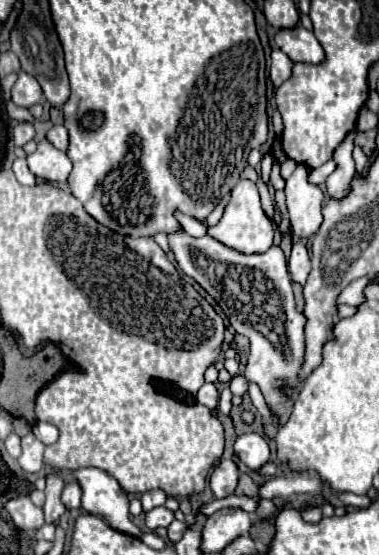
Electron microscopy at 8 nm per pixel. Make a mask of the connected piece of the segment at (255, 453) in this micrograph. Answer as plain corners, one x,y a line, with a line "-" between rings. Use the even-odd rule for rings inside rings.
245,433
237,437
235,441
235,455
241,463
245,463
249,469
259,469
269,461
269,445
263,435
257,433

